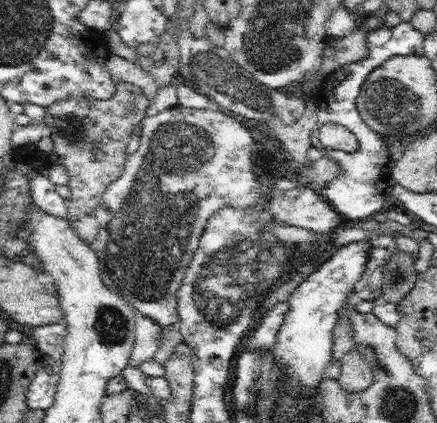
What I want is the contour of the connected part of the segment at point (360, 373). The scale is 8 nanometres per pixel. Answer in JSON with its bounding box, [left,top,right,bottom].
[338,348,374,392]

